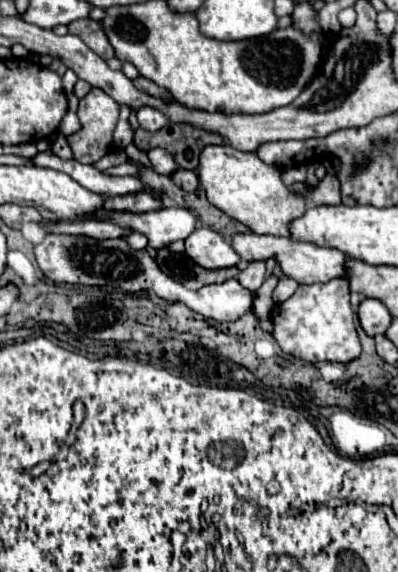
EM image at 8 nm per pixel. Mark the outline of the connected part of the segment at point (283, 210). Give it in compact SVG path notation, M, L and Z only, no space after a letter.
M228 142L218 146L204 146L196 174L208 200L230 218L246 224L254 234L288 238L288 222L306 212L306 200L282 184L280 168L264 164L254 152L236 150Z

